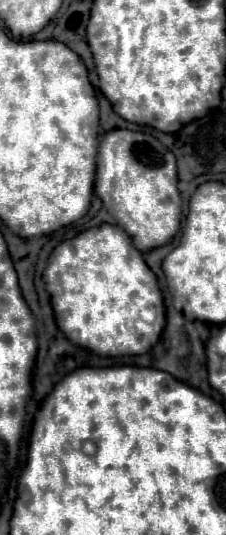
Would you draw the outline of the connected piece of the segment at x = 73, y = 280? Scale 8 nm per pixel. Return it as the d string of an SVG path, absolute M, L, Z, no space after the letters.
M102 224L56 246L50 256L50 266L44 270L44 282L52 296L56 324L72 344L100 356L132 356L148 352L158 342L166 322L162 292L154 272L146 266L140 250L132 246L132 240L120 226Z

